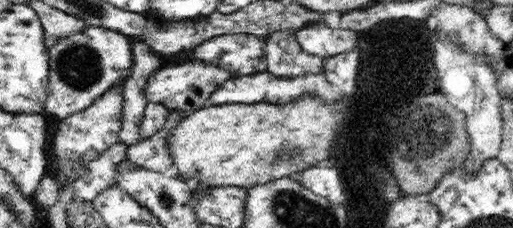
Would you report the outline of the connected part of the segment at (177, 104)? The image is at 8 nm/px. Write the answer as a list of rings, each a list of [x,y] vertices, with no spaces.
[[[195,59],[176,66],[165,66],[151,74],[145,85],[147,101],[164,105],[169,111],[181,110],[183,113],[188,109],[193,111],[204,108],[212,93],[220,88],[230,78],[225,68]]]

